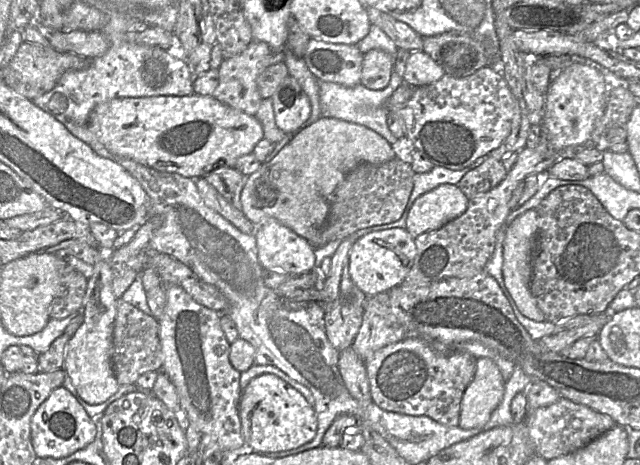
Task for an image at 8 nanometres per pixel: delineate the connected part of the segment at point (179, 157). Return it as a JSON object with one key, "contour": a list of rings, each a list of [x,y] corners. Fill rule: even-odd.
{"contour":[[[195,93],[189,96],[166,95],[111,99],[94,107],[89,116],[88,125],[90,130],[95,134],[98,140],[106,147],[107,150],[109,150],[115,156],[134,160],[142,165],[151,167],[158,171],[177,173],[181,176],[191,178],[193,180],[205,177],[208,173],[219,167],[234,167],[239,157],[253,152],[254,147],[261,139],[263,139],[264,135],[262,125],[255,116],[248,115],[240,110],[232,108],[220,102],[212,95],[203,96]]]}

